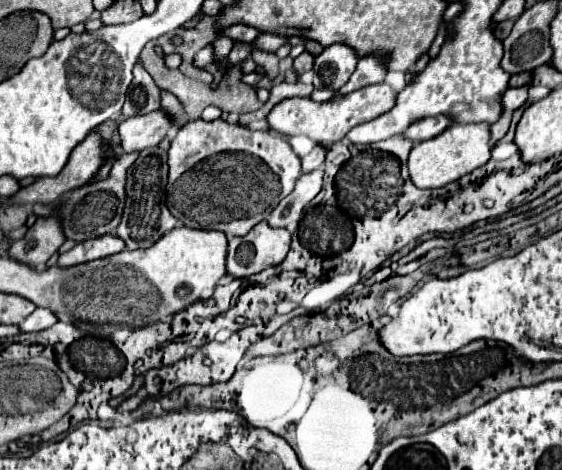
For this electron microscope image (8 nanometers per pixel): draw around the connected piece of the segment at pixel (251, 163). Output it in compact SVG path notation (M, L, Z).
M202 118L190 120L178 128L170 148L168 148L168 184L166 184L166 204L168 210L190 228L220 230L228 236L244 236L258 222L266 220L278 202L294 190L298 176L302 174L302 160L292 150L284 136L274 132L250 132L240 124L228 124L224 120L204 122Z

